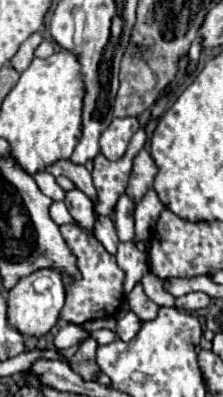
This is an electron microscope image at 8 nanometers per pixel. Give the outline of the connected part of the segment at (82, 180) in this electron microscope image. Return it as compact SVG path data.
M63 160L63 162L53 162L51 166L47 166L47 172L51 172L53 176L65 174L65 176L67 176L79 190L83 190L93 202L97 200L91 174L89 174L89 170L87 170L85 166L75 164L75 162L71 162L71 160Z

